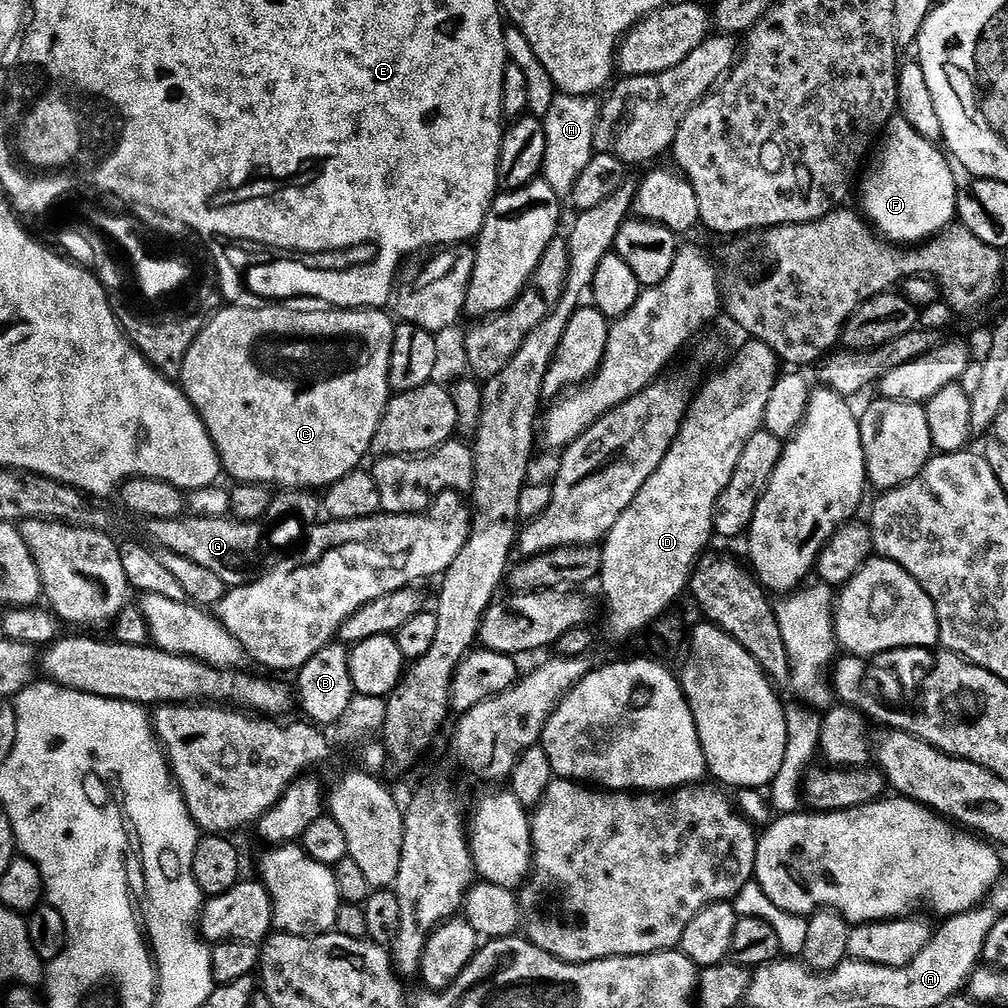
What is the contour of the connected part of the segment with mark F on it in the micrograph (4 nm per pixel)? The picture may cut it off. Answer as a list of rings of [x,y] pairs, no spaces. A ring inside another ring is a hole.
[[[893,115],[883,129],[882,140],[883,136],[884,145],[864,180],[863,215],[885,241],[893,240],[888,241],[893,245],[919,245],[957,219],[958,187],[953,165],[949,157],[933,141],[922,138],[904,116]]]

